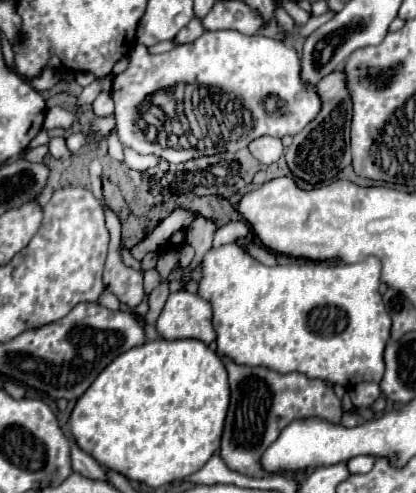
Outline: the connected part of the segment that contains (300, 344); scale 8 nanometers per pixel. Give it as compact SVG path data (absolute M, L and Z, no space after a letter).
M229 243L211 247L201 261L201 279L197 295L213 307L213 327L217 331L217 353L237 365L267 367L279 373L303 373L311 379L319 377L329 383L353 387L363 381L379 383L385 363L383 349L391 331L391 317L385 311L379 293L381 261L367 257L355 265L327 265L321 261L305 261L297 265L267 267L253 259L239 245Z

